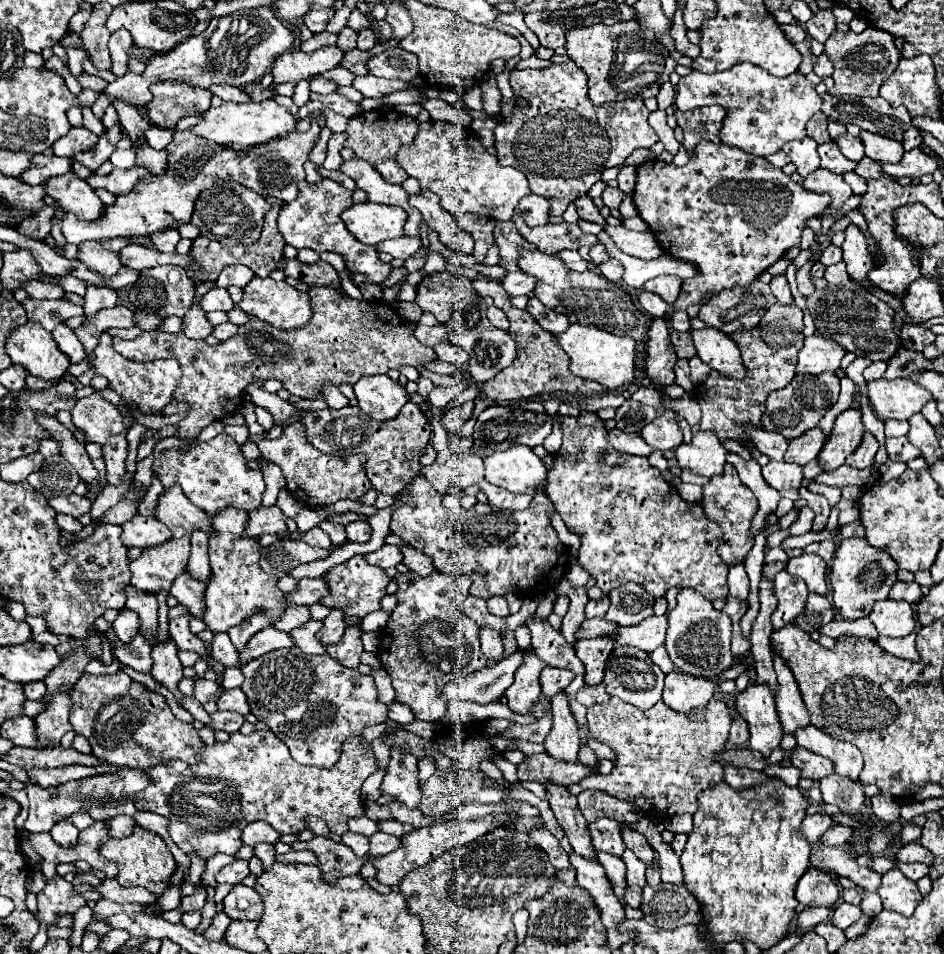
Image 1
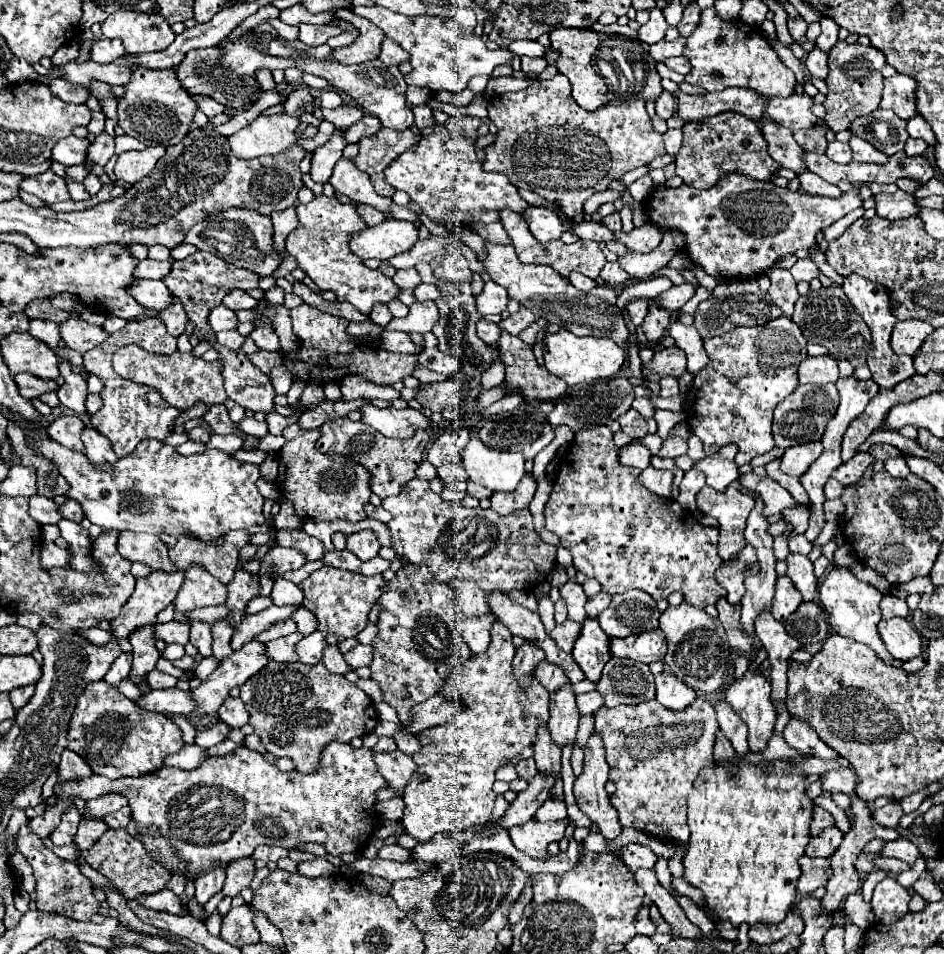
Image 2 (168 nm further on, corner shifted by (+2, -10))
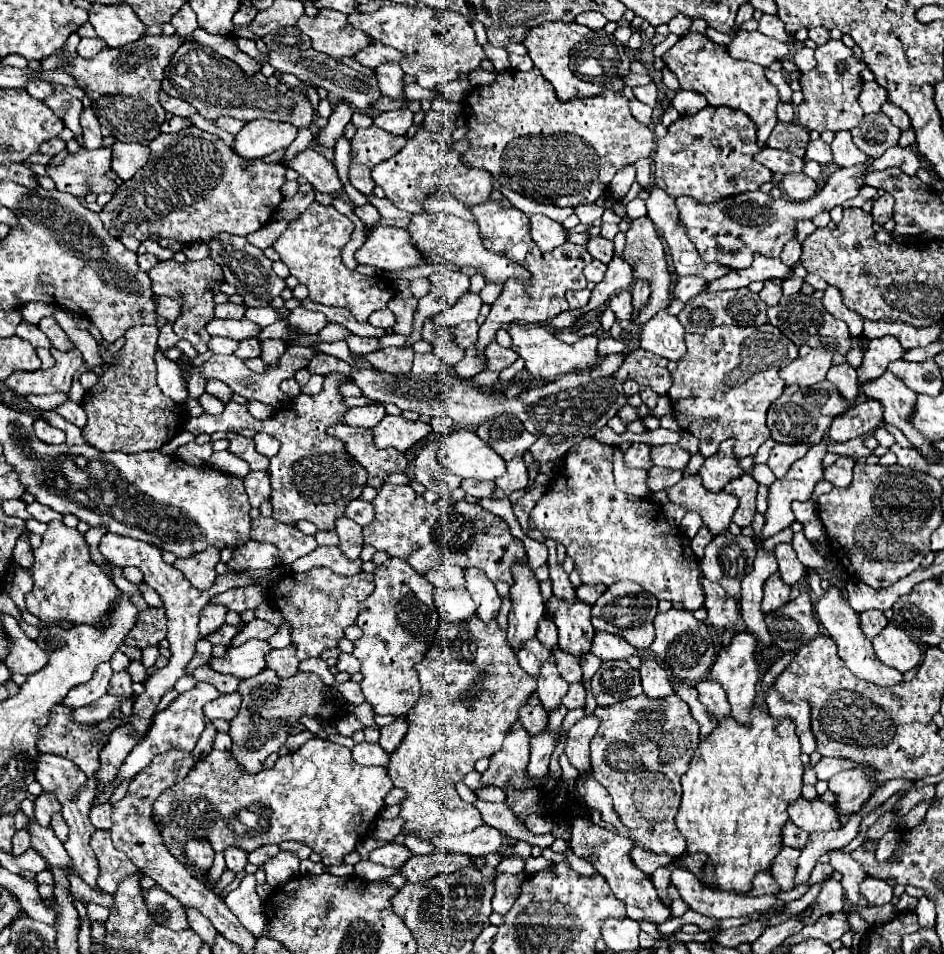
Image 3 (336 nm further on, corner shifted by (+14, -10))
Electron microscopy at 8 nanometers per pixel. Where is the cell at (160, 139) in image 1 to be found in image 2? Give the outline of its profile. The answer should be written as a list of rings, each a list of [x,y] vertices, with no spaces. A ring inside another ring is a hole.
[[[126,134],[116,136],[116,148],[114,148],[114,154],[116,154],[116,156],[122,154],[122,152],[126,152],[126,150],[142,150],[142,148],[144,148],[142,142],[138,142],[138,140],[134,140],[134,138],[128,138]]]

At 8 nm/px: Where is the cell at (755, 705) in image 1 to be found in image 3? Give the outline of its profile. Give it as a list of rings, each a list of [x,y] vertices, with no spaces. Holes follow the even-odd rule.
[[[746,632],[746,634],[736,634],[730,642],[728,648],[722,648],[714,666],[710,668],[710,676],[712,680],[716,680],[726,696],[728,702],[732,706],[732,718],[742,724],[742,726],[750,726],[750,712],[754,708],[754,698],[756,698],[756,684],[760,680],[760,670],[758,670],[758,662],[756,662],[756,652],[758,652],[758,642],[756,638]]]

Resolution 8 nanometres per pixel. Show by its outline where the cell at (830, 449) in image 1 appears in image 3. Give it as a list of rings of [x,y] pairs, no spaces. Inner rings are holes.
[[[868,398],[868,402],[856,404],[844,414],[838,414],[828,430],[834,442],[848,442],[858,436],[870,434],[874,428],[884,424],[884,406],[878,400]]]

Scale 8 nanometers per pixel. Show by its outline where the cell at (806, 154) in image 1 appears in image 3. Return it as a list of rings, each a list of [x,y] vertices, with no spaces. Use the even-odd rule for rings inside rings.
[[[686,32],[664,56],[664,64],[676,74],[680,88],[694,90],[706,96],[710,106],[728,106],[742,110],[750,116],[750,120],[756,124],[758,134],[758,146],[764,148],[770,132],[774,130],[778,118],[776,118],[776,104],[780,102],[778,90],[766,80],[766,68],[754,62],[736,60],[728,54],[728,48],[722,44],[716,44],[708,40],[708,36],[698,32]]]

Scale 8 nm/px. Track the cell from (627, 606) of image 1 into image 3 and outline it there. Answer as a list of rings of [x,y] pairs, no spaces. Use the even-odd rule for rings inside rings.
[[[616,582],[616,586],[608,588],[600,596],[596,606],[592,606],[592,626],[594,626],[594,630],[618,634],[632,646],[646,650],[652,644],[652,634],[654,634],[652,620],[658,612],[656,604],[658,604],[658,600],[652,598],[652,594],[648,594],[646,590],[640,590],[640,586],[634,584],[634,588],[632,588],[630,582]],[[632,592],[634,592],[634,596],[632,596]]]

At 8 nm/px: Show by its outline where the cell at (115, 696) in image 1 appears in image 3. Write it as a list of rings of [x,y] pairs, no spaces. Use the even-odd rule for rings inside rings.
[[[58,704],[52,708],[52,722],[40,732],[40,752],[56,754],[62,758],[72,760],[88,778],[96,778],[96,772],[100,770],[100,752],[104,750],[104,744],[108,742],[106,734],[98,728],[98,724],[76,724],[72,722],[72,708]]]

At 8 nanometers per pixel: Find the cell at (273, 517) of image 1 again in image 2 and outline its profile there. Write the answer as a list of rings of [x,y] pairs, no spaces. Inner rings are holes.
[[[246,530],[228,532],[226,538],[218,538],[214,542],[202,542],[190,536],[180,536],[178,544],[170,548],[170,558],[178,566],[180,572],[198,564],[222,584],[228,584],[236,572],[238,552],[248,544],[250,534]]]

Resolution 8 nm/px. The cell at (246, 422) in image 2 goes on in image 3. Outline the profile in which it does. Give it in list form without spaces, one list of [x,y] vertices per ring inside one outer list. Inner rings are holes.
[[[328,374],[324,380],[324,388],[316,396],[300,394],[296,402],[280,408],[274,416],[258,420],[240,404],[228,402],[224,412],[218,416],[202,414],[196,418],[188,418],[184,430],[192,434],[214,434],[214,432],[234,431],[243,429],[258,430],[274,436],[282,448],[270,458],[270,484],[272,496],[270,504],[274,508],[274,518],[284,524],[294,524],[296,520],[308,520],[318,526],[318,530],[334,530],[336,520],[344,516],[344,508],[350,500],[362,494],[366,486],[366,470],[346,452],[344,444],[326,434],[326,428],[338,424],[342,414],[348,410],[342,404],[342,396],[338,392],[338,384],[342,380],[350,380],[344,374]]]

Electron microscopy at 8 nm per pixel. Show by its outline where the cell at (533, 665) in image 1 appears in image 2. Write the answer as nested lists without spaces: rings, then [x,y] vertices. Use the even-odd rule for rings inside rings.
[[[524,642],[518,648],[518,652],[514,656],[514,672],[516,672],[520,686],[530,684],[534,668],[538,666],[540,660],[544,660],[544,652],[540,652],[540,646],[536,646],[536,642]]]

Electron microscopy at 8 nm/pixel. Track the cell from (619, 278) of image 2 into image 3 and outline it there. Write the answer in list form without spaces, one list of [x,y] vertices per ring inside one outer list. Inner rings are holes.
[[[594,260],[592,264],[588,264],[584,268],[584,276],[590,280],[590,282],[600,282],[604,278],[604,272],[606,272],[606,264],[602,264],[600,260]]]

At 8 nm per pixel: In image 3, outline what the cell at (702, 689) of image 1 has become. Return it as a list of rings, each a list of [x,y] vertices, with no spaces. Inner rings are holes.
[[[644,658],[640,664],[640,676],[642,676],[642,688],[648,698],[668,698],[674,694],[672,682],[668,672],[652,658]]]

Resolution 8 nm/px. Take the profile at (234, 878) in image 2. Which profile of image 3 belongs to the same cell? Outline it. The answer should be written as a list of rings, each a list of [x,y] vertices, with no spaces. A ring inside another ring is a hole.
[[[228,848],[226,852],[224,852],[224,858],[226,858],[226,868],[228,870],[232,870],[232,872],[242,872],[244,868],[246,868],[246,864],[248,864],[248,860],[246,860],[246,856],[248,856],[248,852],[244,852],[244,850],[236,850],[236,848]]]

